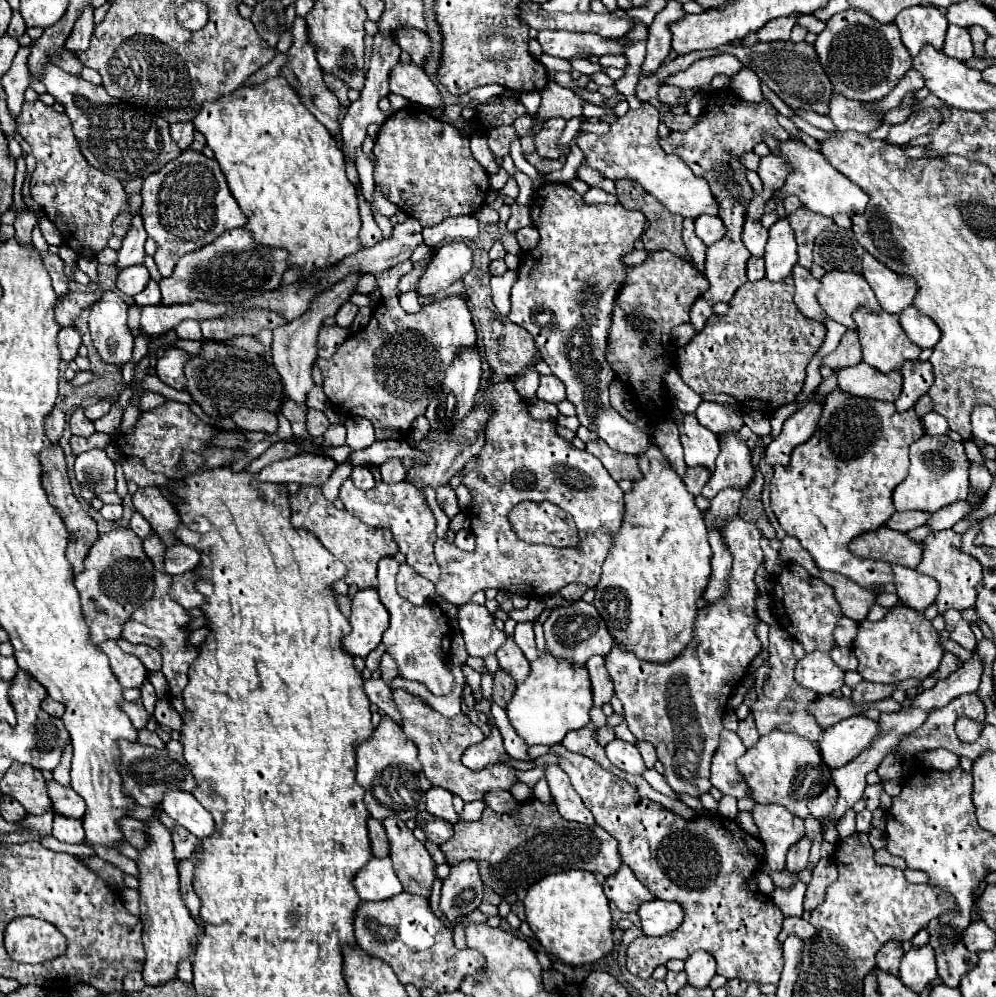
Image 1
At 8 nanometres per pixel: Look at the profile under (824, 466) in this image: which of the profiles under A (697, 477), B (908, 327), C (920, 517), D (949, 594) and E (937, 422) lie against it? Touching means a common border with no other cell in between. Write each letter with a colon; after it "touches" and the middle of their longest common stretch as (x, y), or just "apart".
A: apart
B: apart
C: touches (890, 517)
D: apart
E: touches (922, 426)

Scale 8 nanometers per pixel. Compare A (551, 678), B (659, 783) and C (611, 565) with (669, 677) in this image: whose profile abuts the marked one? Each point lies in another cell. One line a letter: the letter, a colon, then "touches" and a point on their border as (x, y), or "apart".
A: apart
B: touches (668, 784)
C: touches (669, 661)

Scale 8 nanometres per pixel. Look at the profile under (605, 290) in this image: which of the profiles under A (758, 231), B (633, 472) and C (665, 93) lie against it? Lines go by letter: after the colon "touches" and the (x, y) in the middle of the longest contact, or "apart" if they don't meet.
A: apart
B: touches (616, 449)
C: apart

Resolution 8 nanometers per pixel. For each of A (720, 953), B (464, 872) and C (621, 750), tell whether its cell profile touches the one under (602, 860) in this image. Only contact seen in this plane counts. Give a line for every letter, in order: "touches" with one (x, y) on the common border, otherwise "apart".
A: touches (612, 837)
B: touches (477, 868)
C: apart

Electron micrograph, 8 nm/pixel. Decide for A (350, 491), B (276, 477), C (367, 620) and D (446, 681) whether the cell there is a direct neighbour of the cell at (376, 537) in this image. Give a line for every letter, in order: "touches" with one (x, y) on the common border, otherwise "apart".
A: touches (375, 527)
B: touches (311, 484)
C: touches (368, 587)
D: touches (377, 569)

